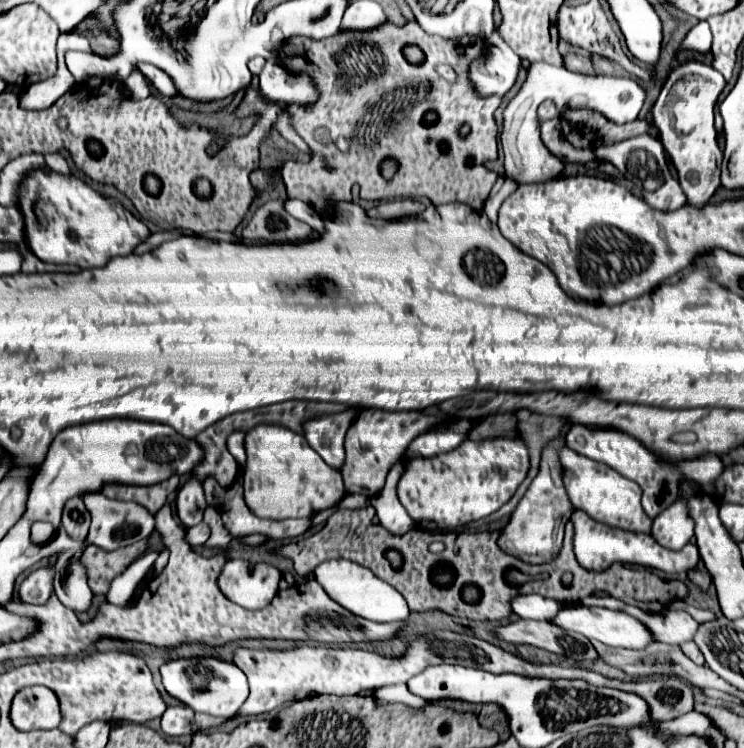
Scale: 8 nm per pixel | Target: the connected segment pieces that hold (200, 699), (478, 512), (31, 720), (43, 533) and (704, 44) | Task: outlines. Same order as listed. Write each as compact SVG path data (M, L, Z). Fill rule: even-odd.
M191 658L191 660L173 660L161 666L161 678L165 690L181 700L195 712L205 712L211 716L231 718L243 706L249 696L249 686L245 674L229 662L215 658Z
M493 436L479 442L465 440L451 452L433 458L411 458L405 462L405 472L397 484L397 496L415 526L427 532L441 532L463 526L467 522L489 516L499 510L519 488L529 472L529 448L521 436Z
M31 686L17 692L9 718L21 732L55 730L63 720L57 696L43 686Z
M37 522L31 526L31 540L35 544L45 544L51 540L51 536L55 534L55 528L51 524L45 524L45 522Z
M699 22L697 26L693 26L689 30L689 36L685 36L685 40L681 42L681 50L689 50L689 52L699 52L705 54L711 50L711 28L707 22Z

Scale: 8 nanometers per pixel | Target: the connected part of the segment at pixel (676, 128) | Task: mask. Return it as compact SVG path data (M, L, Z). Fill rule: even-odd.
M689 60L669 74L653 106L653 122L659 128L661 142L679 172L679 184L685 190L687 202L691 206L709 202L719 188L723 152L717 144L717 132L713 126L713 106L723 88L725 78L717 70L707 64ZM657 104L663 104L663 110L657 110Z

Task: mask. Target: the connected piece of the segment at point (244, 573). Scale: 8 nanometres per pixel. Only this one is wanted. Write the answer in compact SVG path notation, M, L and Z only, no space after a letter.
M229 560L217 578L217 586L231 602L261 610L275 598L279 578L281 572L269 564L251 566L245 560Z

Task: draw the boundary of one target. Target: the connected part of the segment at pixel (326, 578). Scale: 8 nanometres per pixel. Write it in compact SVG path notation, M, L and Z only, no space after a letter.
M332 559L317 566L314 570L314 577L335 602L339 602L349 612L353 612L361 618L369 618L369 620L377 620L377 622L393 622L393 620L407 620L411 614L405 598L393 586L389 586L387 582L377 578L365 566L353 564L349 560Z

